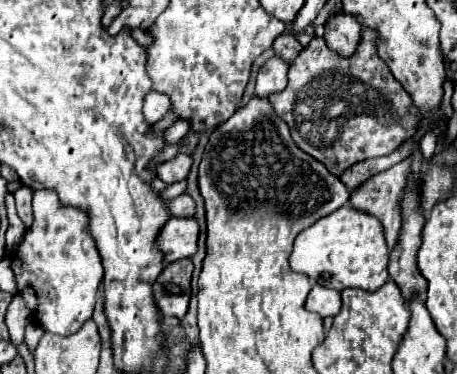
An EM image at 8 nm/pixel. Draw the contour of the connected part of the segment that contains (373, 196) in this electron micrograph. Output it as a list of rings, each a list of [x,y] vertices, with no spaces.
[[[401,161],[391,169],[387,169],[385,173],[369,177],[365,183],[361,183],[361,187],[351,191],[349,197],[351,207],[371,213],[381,221],[389,249],[393,247],[393,243],[397,243],[397,231],[401,227],[397,199],[401,199],[401,187],[405,185],[407,173],[409,173],[409,163]]]

